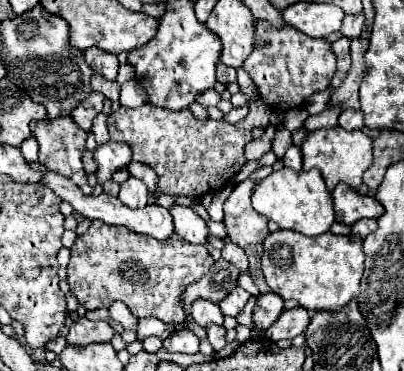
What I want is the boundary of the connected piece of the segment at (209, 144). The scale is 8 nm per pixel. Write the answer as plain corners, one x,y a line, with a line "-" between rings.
259,96
249,100
251,112
245,120
229,124
225,120
197,120
191,110
167,110
151,104
141,108
125,108
111,112
107,128
111,140
125,142
133,150
133,160
151,166
157,172
157,194
201,198
207,192
223,188
245,166
245,144
253,138
253,128
269,126
271,106

